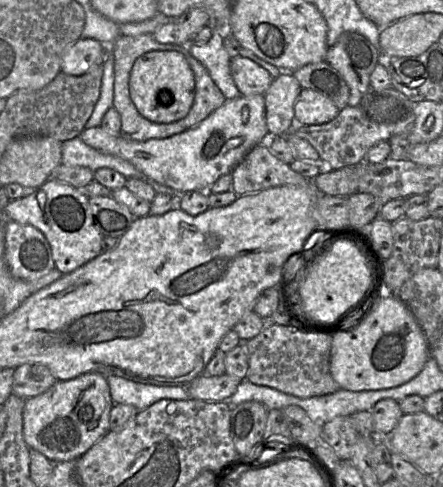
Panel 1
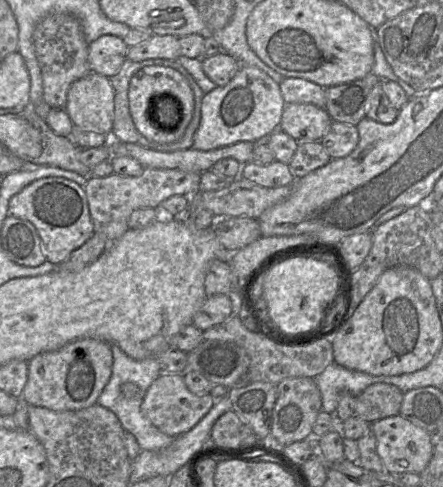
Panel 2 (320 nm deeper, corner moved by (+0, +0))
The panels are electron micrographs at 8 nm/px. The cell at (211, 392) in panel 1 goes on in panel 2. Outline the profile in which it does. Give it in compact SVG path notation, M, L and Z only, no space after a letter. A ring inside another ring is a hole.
M161 373L147 389L141 412L161 432L177 437L190 431L213 407L216 400L206 394L198 396L186 386L182 374Z

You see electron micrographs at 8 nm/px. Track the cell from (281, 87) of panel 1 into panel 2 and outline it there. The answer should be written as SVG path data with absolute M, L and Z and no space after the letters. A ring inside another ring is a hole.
M285 78L279 85L286 104L313 104L325 109L326 89L322 86L302 78Z

